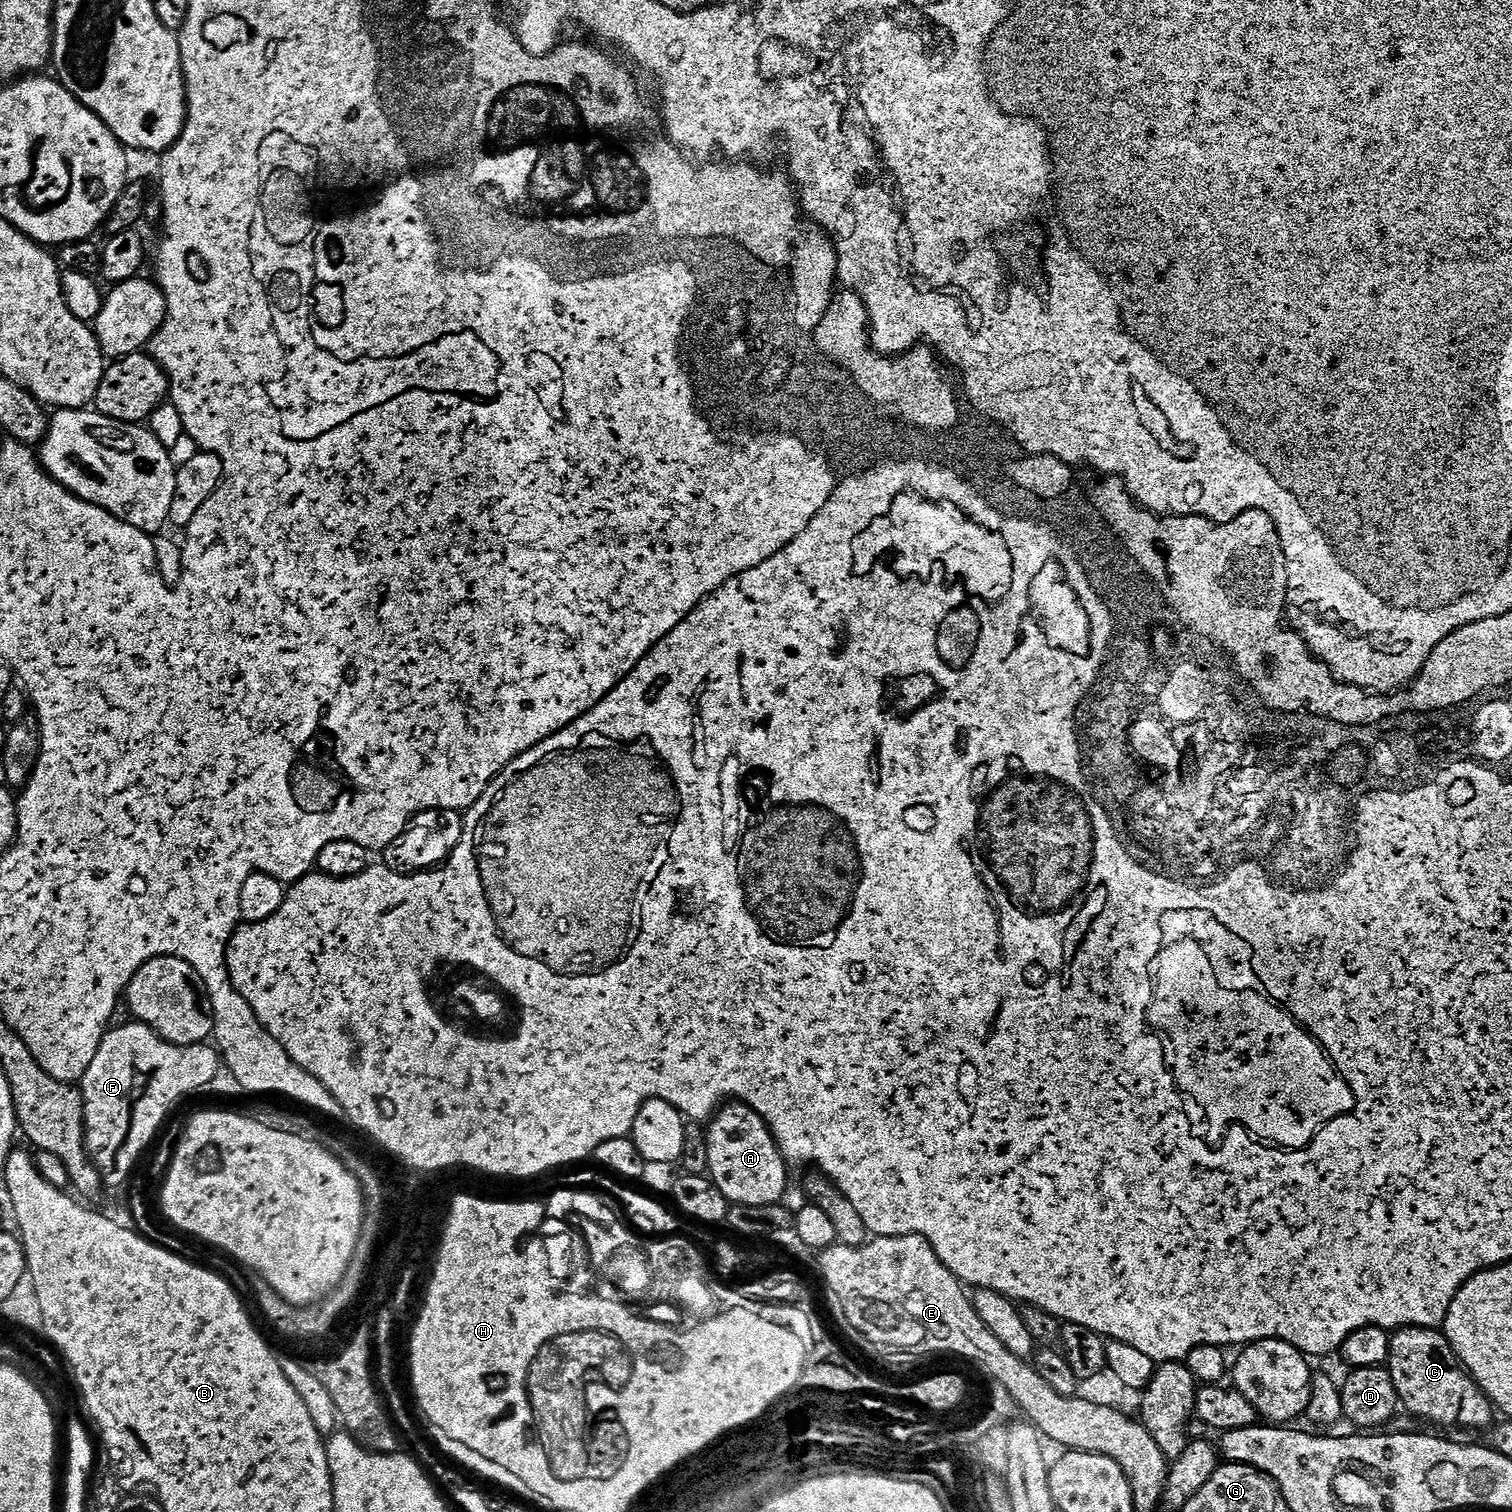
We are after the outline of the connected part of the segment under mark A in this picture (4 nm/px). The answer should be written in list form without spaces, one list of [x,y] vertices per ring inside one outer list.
[[[728,1102],[712,1117],[706,1128],[708,1137],[708,1176],[716,1184],[718,1190],[727,1198],[729,1205],[744,1205],[746,1207],[762,1207],[779,1204],[785,1198],[784,1191],[788,1188],[788,1168],[786,1157],[779,1144],[768,1129],[768,1123],[749,1104],[743,1102]]]

